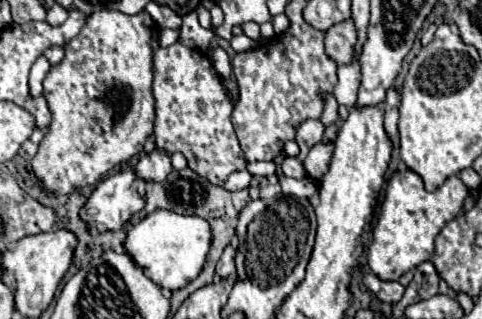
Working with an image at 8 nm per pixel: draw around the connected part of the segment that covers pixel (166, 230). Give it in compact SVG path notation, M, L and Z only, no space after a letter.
M158 209L128 231L124 249L158 287L178 291L186 287L188 281L196 279L206 263L210 251L210 225L200 217L186 217Z

